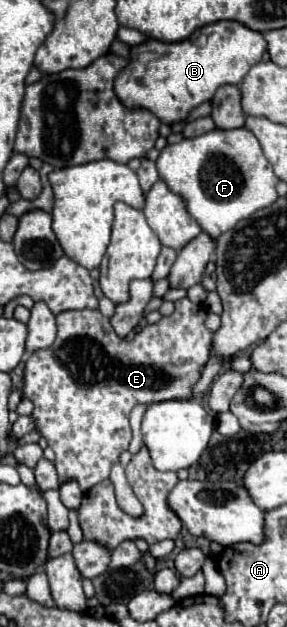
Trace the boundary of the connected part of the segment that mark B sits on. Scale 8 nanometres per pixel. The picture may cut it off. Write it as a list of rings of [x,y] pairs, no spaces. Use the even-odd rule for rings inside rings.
[[[235,20],[207,24],[183,42],[169,44],[151,38],[131,48],[131,62],[117,76],[115,92],[127,108],[147,108],[161,122],[175,124],[185,120],[195,106],[209,102],[219,86],[239,84],[249,68],[261,60],[263,52],[263,32],[255,32]]]

